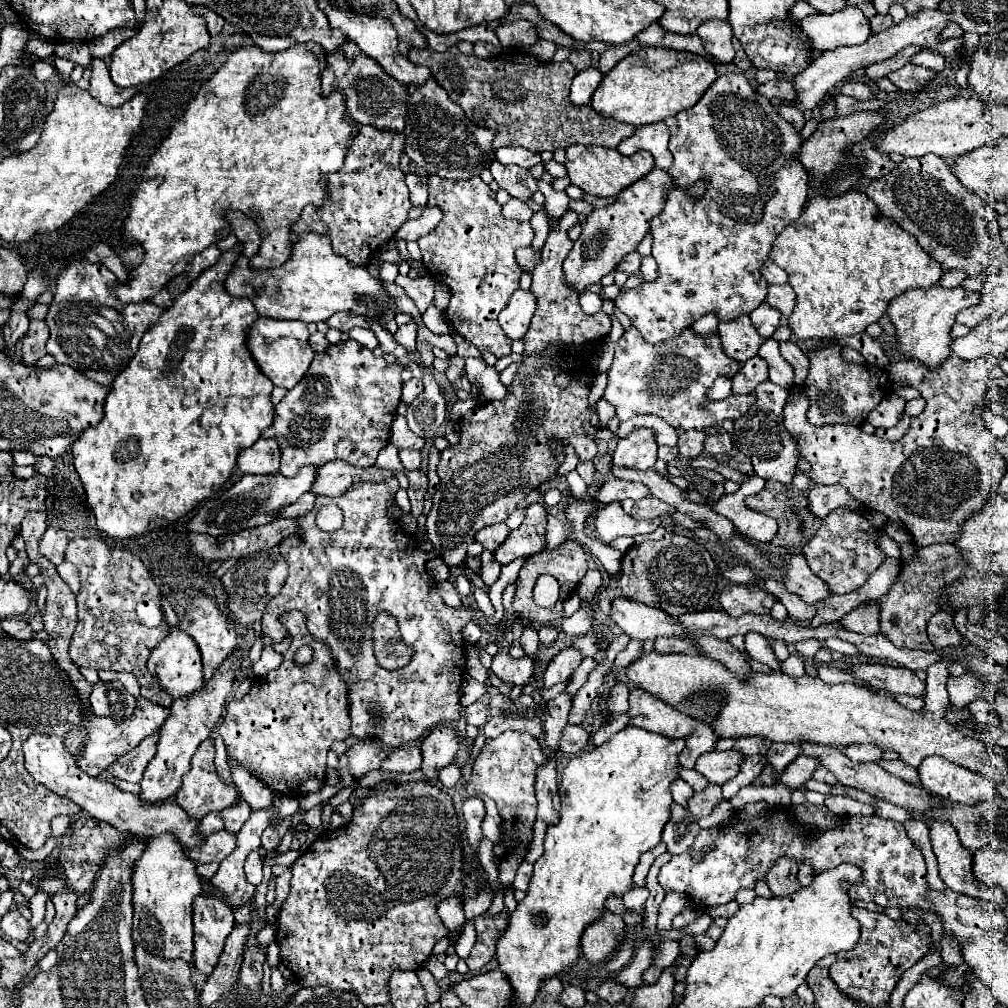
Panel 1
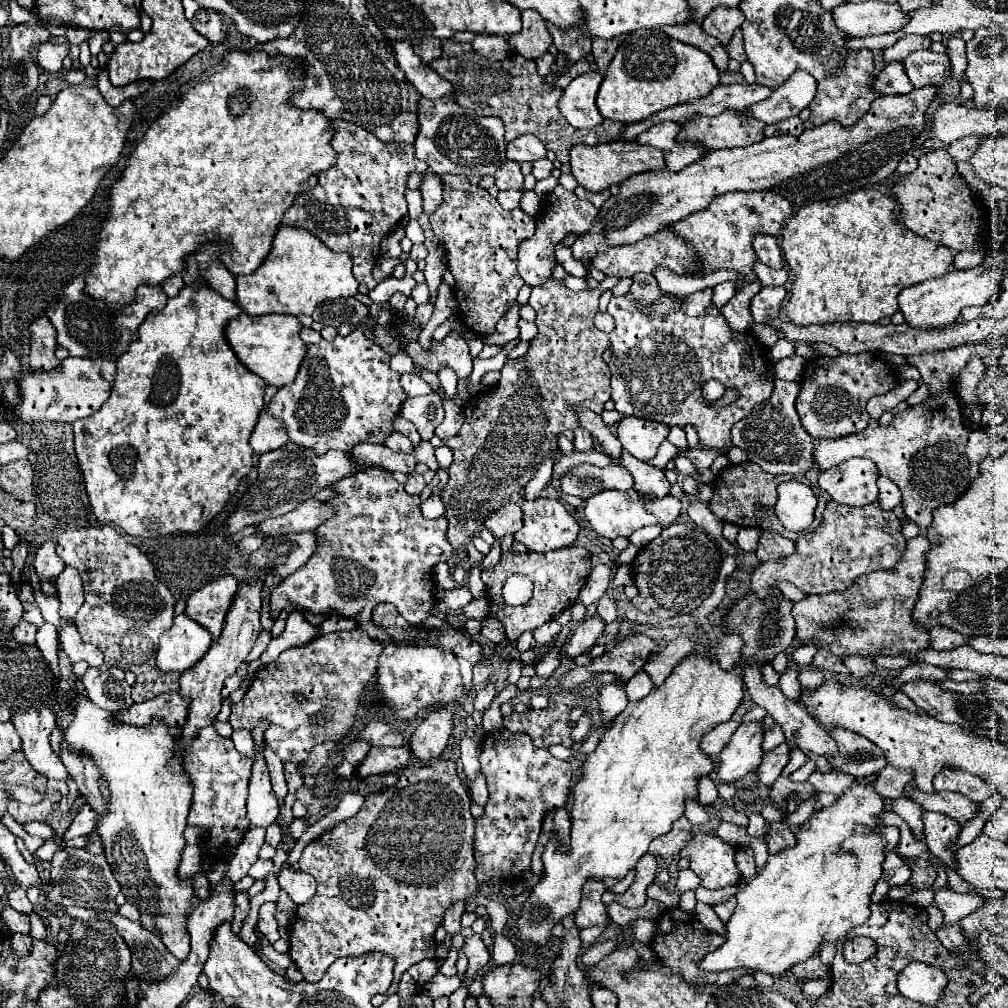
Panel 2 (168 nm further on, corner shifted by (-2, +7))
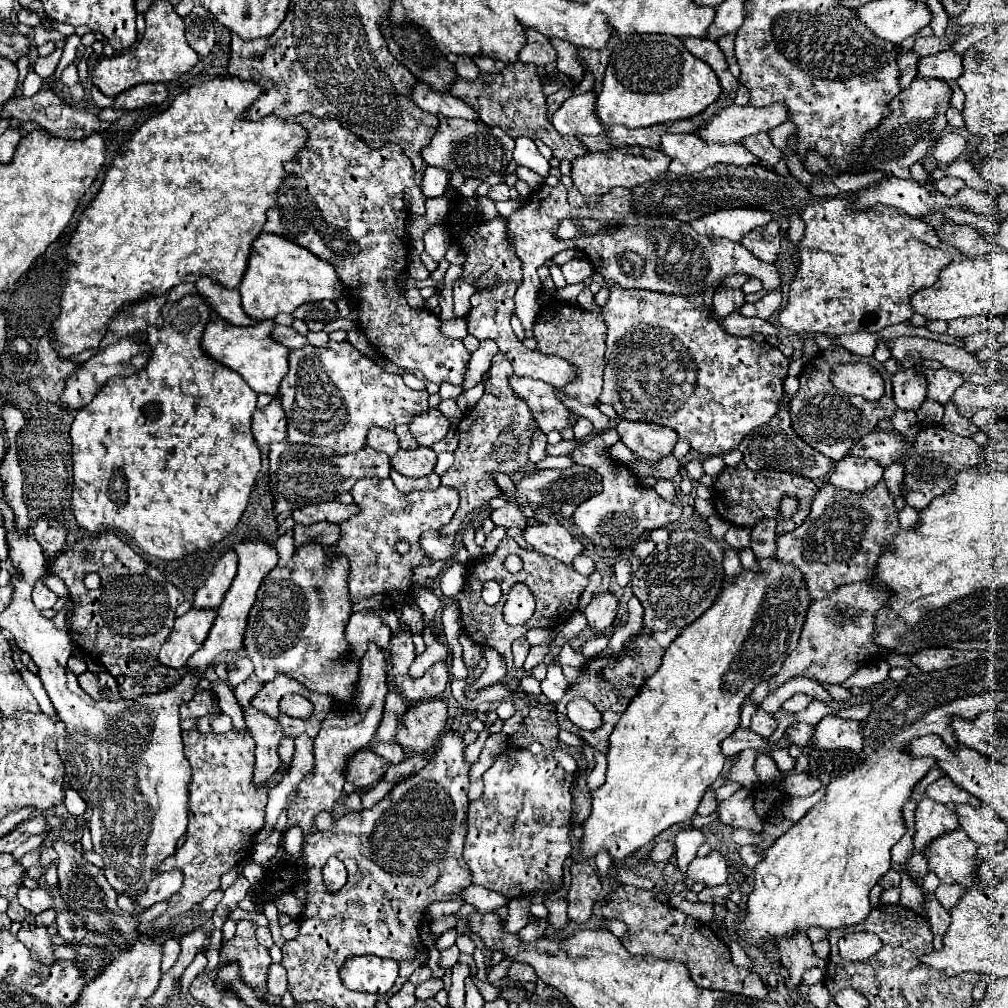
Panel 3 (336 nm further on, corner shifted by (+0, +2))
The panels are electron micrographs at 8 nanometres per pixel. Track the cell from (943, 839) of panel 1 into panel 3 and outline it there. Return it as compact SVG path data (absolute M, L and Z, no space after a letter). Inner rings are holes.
M923 797L915 811L917 833L913 837L913 845L917 851L925 853L927 847L941 835L959 829L957 815L949 805L941 805L929 797Z

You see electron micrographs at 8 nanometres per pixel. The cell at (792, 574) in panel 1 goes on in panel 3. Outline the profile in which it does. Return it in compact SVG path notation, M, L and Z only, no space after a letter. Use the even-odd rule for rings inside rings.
M765 519L763 523L757 523L755 529L751 529L751 549L757 559L767 559L775 555L777 549L775 527L777 527L775 519Z

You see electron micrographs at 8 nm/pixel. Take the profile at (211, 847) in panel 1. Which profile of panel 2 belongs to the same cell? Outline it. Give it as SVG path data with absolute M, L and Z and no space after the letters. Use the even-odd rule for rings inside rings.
M187 844L183 854L181 854L181 864L179 864L179 878L191 878L201 870L203 864L203 850L199 844Z

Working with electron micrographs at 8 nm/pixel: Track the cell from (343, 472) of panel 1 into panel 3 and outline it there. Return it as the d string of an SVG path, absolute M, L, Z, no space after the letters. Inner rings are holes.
M417 447L417 449L401 449L391 457L391 465L405 477L427 477L435 467L437 455L431 447Z

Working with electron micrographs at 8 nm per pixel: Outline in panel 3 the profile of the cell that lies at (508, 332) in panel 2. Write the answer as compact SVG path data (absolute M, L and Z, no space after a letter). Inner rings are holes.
M493 339L481 341L479 349L477 349L477 351L471 355L471 359L469 359L469 365L467 365L469 369L467 369L467 373L465 373L465 383L463 383L465 389L475 387L475 385L481 381L483 373L489 371L491 359L493 359L493 355L495 355L497 351L499 351L499 347L493 343Z

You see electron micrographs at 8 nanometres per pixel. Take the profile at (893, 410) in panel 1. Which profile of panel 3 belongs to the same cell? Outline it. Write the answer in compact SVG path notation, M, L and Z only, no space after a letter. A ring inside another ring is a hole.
M905 369L893 375L893 399L901 409L917 411L925 401L927 383L925 377L915 369Z

